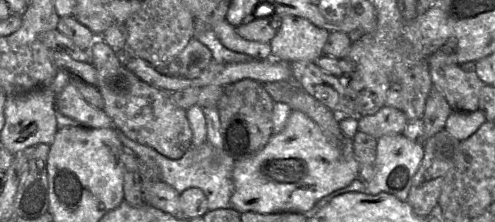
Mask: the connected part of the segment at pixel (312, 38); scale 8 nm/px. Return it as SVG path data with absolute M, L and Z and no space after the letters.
M281 16L281 26L270 41L271 56L278 61L315 62L323 54L329 31L299 16Z

